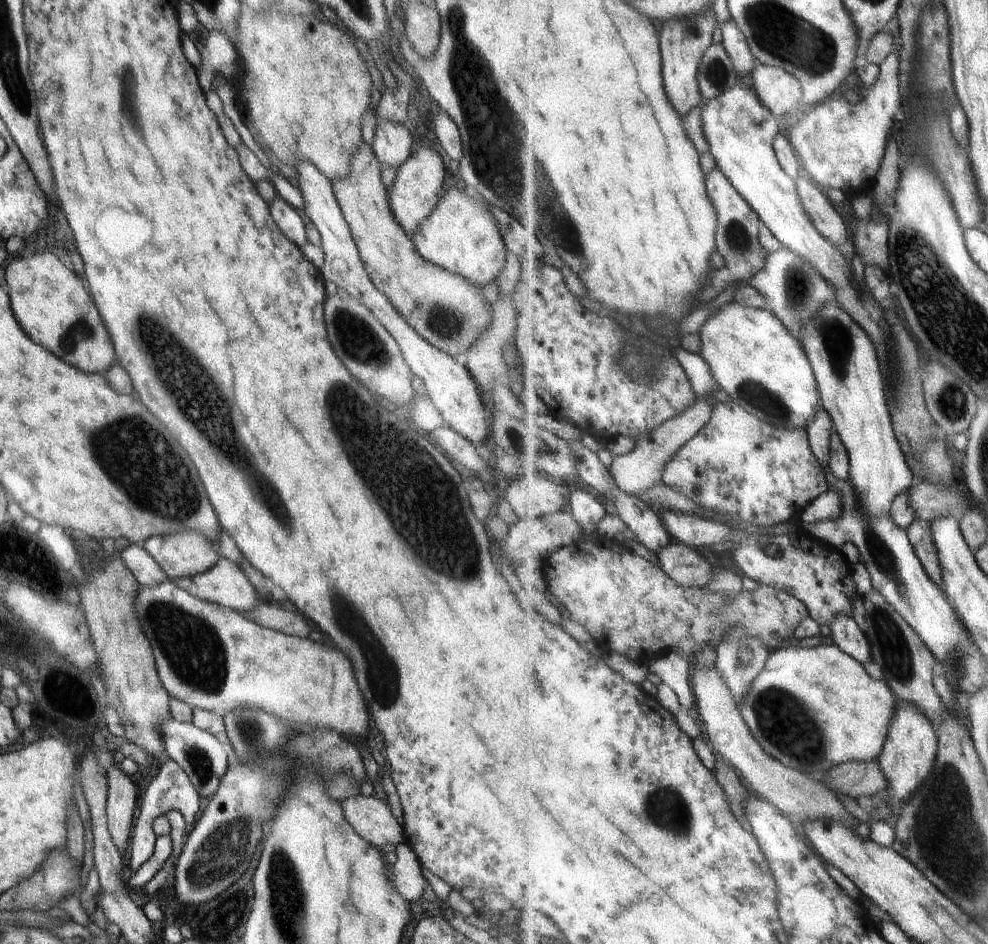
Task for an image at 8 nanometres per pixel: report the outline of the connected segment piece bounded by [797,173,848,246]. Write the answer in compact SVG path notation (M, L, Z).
M805 174L797 179L798 188L802 192L802 200L806 204L806 210L811 213L814 224L834 244L843 245L848 240L848 228L840 212L836 210L836 204L822 188L815 186L815 182Z

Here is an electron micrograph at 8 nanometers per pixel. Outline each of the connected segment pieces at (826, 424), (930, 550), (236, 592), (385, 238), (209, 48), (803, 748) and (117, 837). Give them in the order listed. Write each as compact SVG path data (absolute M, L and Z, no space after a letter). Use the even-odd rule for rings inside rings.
M824 407L818 410L818 416L808 426L807 432L814 454L824 472L825 467L830 467L830 462L832 462L832 436L835 431L834 420Z
M917 519L910 526L908 533L926 572L946 592L942 558L940 557L940 550L938 550L938 544L936 544L936 538L934 537L933 523L928 520Z
M219 556L216 565L207 572L198 574L197 576L176 578L173 582L176 586L182 588L182 590L186 590L192 596L196 596L199 600L216 602L220 606L236 610L240 613L256 608L264 600L264 596L257 592L243 570L236 563L227 558L222 558L222 556Z
M363 143L350 160L350 174L342 180L332 181L331 186L374 286L390 298L402 318L426 342L450 357L459 359L466 354L492 324L492 304L486 302L482 286L452 274L418 254L411 236L400 228L390 210L387 190L381 180L381 165L371 146Z
M210 30L204 42L202 64L197 68L198 83L204 93L211 91L212 82L216 75L225 77L230 81L238 74L238 54L235 44L220 32Z
M838 644L799 645L771 653L766 668L739 705L754 737L771 756L791 768L818 777L846 762L868 763L880 759L900 703L886 681L870 676L864 664L844 652Z
M112 765L106 770L108 786L106 802L106 818L110 838L120 854L125 858L130 844L131 830L135 824L138 801L136 786L130 777L122 772L119 765Z

